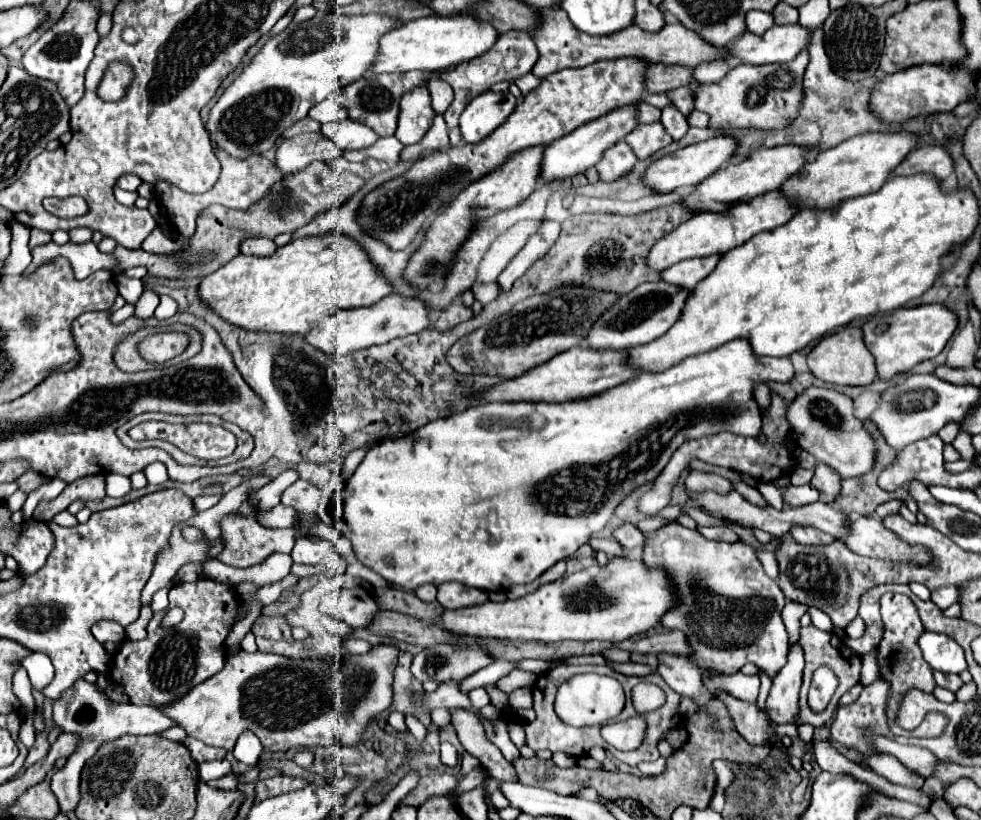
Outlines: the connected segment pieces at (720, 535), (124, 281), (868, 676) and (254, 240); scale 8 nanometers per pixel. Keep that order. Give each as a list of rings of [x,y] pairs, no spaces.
[[[698,525],[696,531],[700,531],[700,535],[704,535],[706,539],[712,539],[712,541],[728,541],[728,543],[734,543],[738,539],[738,535],[730,527],[724,527],[724,525],[712,525],[712,527]]]
[[[124,273],[116,277],[116,283],[118,283],[118,291],[120,295],[128,301],[128,303],[136,303],[144,291],[144,283],[142,279],[130,279],[126,277]]]
[[[870,651],[862,659],[864,659],[864,667],[862,667],[862,679],[860,679],[860,683],[872,683],[872,681],[876,681],[880,677],[878,671],[876,671],[876,651]]]
[[[248,237],[240,243],[240,253],[244,255],[272,255],[278,249],[278,245],[270,239],[262,239],[262,237]]]

